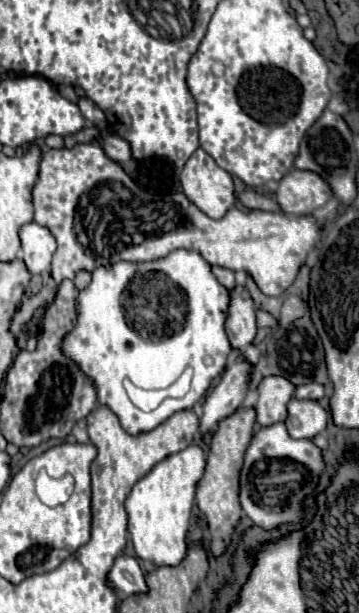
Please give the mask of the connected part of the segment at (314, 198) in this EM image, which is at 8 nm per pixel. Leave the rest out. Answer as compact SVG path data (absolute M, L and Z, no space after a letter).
M293 170L281 178L275 190L275 202L289 216L313 214L317 208L325 206L331 198L331 190L317 174L307 170Z

